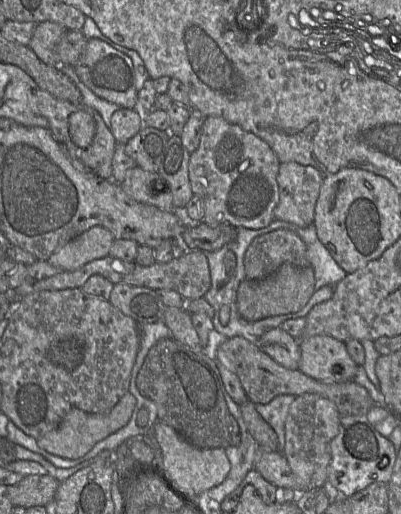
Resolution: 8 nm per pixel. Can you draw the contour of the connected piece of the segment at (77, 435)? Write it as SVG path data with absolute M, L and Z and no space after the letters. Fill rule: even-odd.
M127 392L107 413L87 413L72 408L55 429L36 439L37 445L55 456L70 460L79 459L86 455L98 442L126 426L131 418L135 404L134 396Z

